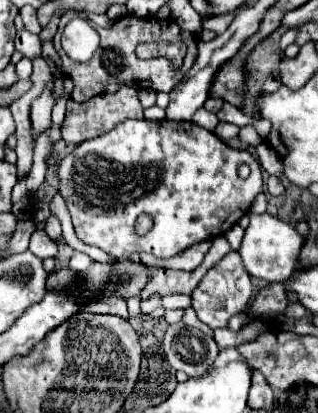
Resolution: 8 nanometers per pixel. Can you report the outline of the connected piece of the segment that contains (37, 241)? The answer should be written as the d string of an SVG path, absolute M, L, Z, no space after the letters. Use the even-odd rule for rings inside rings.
M35 231L31 235L29 251L33 251L35 255L39 255L41 259L47 259L47 257L55 257L57 255L57 245L49 239L49 235L45 231Z

